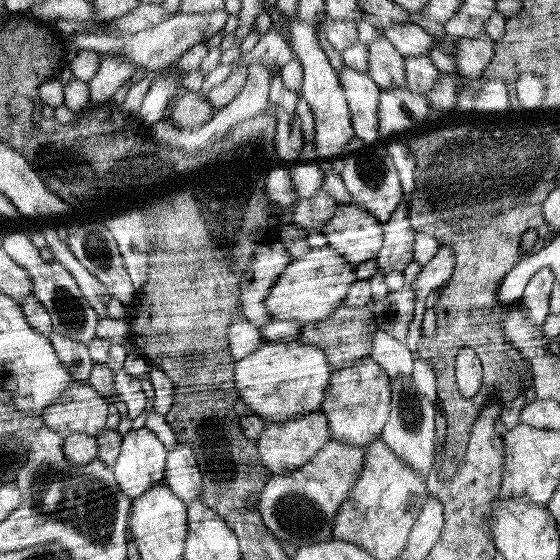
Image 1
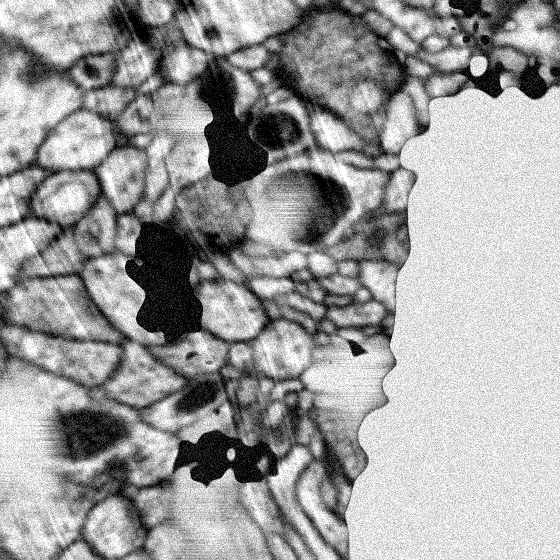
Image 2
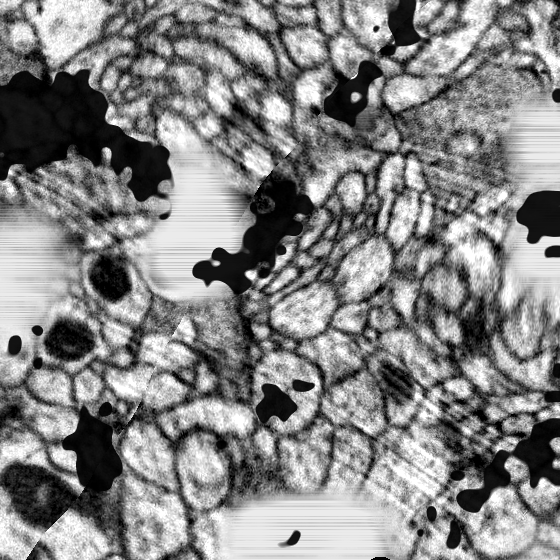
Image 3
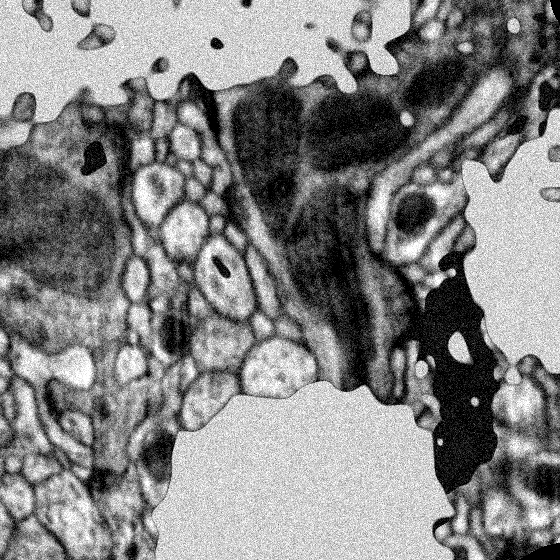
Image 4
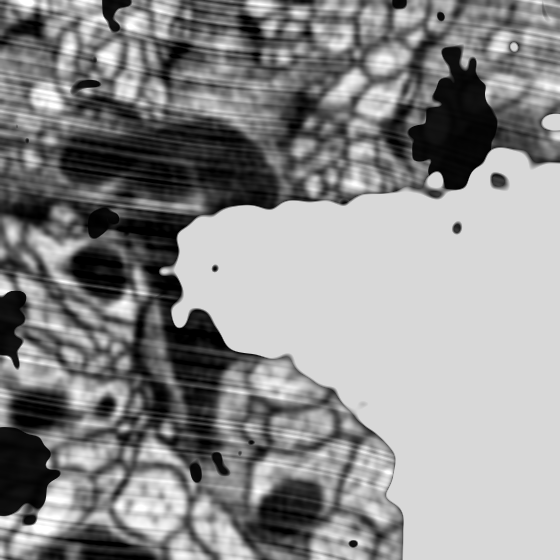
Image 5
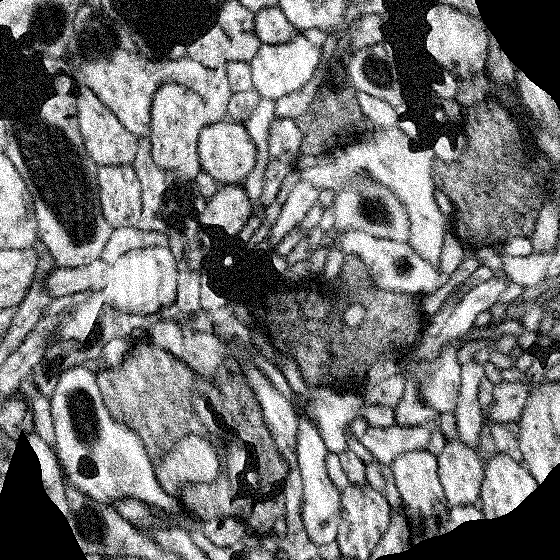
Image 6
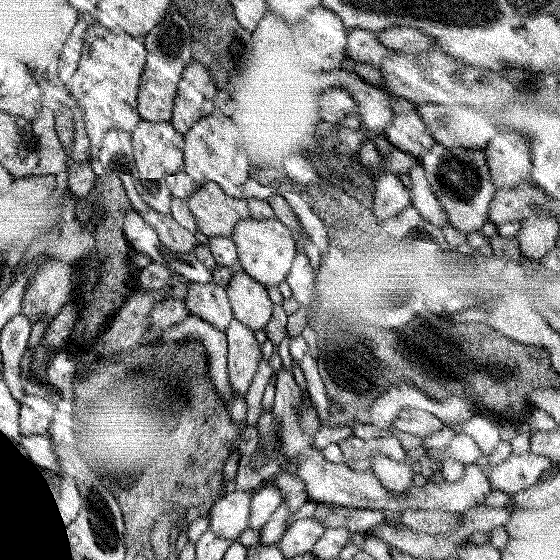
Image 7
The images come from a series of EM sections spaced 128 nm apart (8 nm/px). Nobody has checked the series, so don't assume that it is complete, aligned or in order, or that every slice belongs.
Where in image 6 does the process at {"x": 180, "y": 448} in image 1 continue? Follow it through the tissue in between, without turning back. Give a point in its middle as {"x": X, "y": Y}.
{"x": 269, "y": 26}

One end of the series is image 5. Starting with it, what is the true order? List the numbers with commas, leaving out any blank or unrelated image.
5, 4, 1, 7, 3, 2, 6

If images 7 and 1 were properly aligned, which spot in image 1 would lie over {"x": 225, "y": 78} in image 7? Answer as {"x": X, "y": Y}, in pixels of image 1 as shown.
{"x": 238, "y": 453}

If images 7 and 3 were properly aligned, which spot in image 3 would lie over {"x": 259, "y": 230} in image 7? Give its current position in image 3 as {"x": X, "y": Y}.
{"x": 304, "y": 317}

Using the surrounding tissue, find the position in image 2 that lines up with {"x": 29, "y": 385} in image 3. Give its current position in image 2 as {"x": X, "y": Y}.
{"x": 174, "y": 46}

